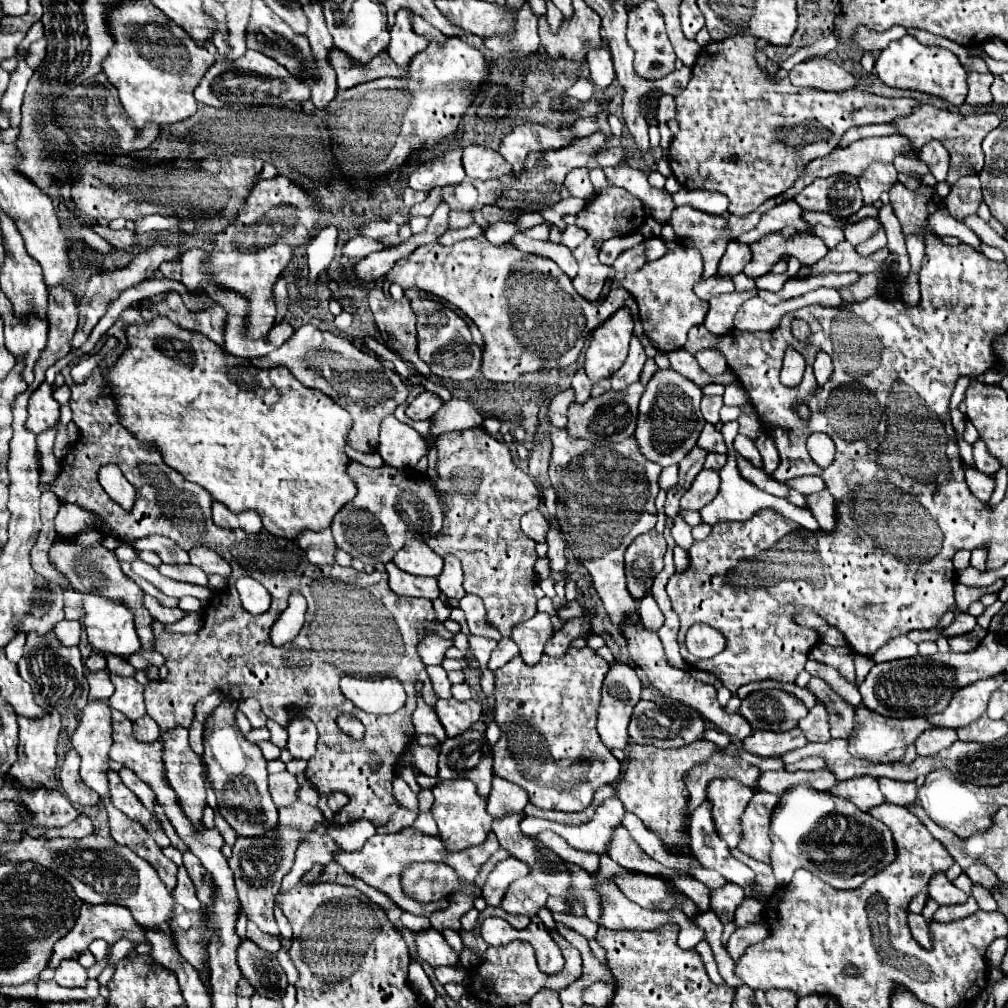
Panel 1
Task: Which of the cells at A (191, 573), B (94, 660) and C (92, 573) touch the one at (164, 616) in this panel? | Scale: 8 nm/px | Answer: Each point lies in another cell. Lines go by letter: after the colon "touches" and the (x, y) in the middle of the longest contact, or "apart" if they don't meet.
A: apart
B: apart
C: touches (146, 608)

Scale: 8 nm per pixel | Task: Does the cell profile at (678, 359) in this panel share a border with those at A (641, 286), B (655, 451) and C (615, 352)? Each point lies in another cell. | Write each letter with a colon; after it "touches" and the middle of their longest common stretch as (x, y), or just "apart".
A: touches (675, 350)
B: touches (685, 377)
C: apart

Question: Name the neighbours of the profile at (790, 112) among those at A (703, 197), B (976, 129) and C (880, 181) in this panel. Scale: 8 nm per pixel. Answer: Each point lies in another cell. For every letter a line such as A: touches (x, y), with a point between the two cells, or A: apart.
A: touches (711, 190)
B: touches (906, 114)
C: apart

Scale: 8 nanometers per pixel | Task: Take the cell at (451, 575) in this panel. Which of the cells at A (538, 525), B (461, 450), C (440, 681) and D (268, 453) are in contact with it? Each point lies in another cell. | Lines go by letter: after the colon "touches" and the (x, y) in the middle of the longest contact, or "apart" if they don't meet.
A: apart
B: touches (462, 570)
C: apart
D: apart

